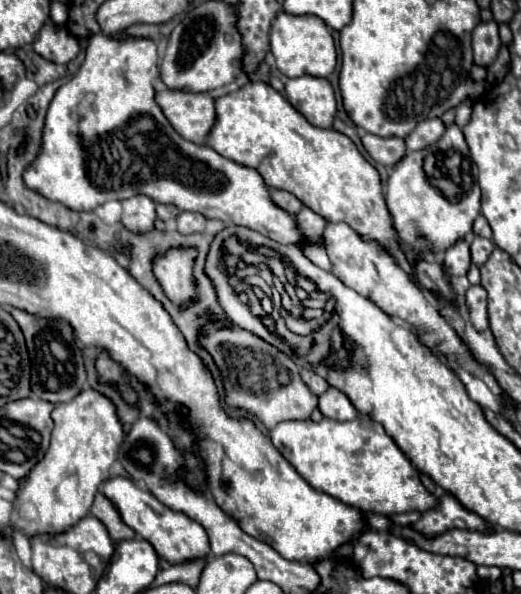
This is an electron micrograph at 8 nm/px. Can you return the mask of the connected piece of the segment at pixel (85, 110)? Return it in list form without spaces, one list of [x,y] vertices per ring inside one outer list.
[[[94,34],[86,50],[86,60],[78,74],[62,84],[46,112],[42,146],[36,160],[24,170],[24,184],[40,196],[60,202],[76,212],[90,212],[108,200],[126,200],[138,194],[150,196],[158,204],[174,204],[178,210],[200,212],[206,218],[232,222],[256,230],[274,242],[306,248],[308,240],[298,228],[296,216],[282,210],[270,196],[262,176],[248,166],[220,156],[206,144],[184,140],[166,120],[154,100],[154,78],[158,76],[158,50],[152,40],[130,38],[112,40]]]

